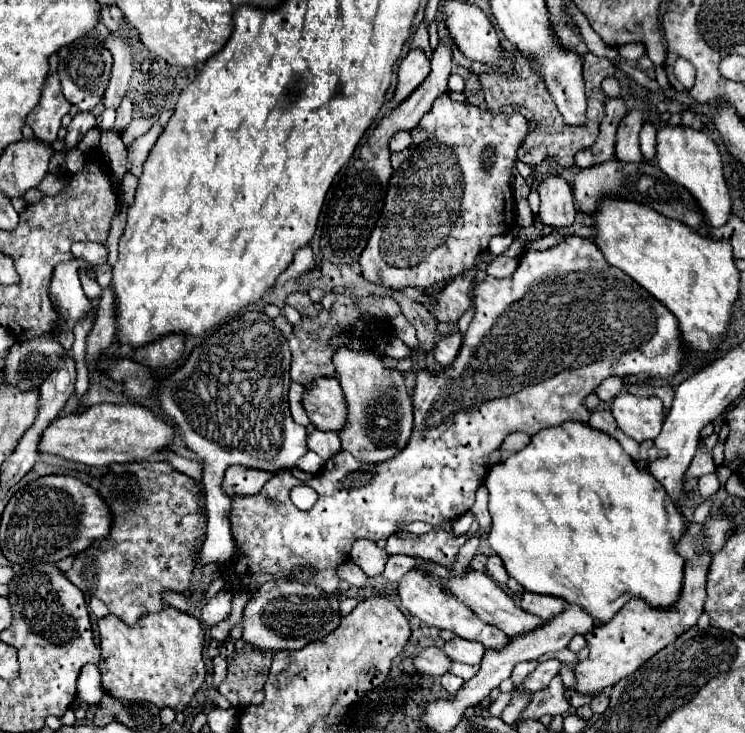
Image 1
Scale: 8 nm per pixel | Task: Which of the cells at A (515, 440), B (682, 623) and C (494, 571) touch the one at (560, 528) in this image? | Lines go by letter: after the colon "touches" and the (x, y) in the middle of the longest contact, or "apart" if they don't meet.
A: touches (521, 449)
B: touches (647, 600)
C: touches (502, 564)

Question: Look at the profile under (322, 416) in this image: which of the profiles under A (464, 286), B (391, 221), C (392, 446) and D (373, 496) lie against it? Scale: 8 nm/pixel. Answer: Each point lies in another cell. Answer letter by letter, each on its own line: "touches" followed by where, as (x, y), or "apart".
A: apart
B: apart
C: touches (345, 402)
D: apart

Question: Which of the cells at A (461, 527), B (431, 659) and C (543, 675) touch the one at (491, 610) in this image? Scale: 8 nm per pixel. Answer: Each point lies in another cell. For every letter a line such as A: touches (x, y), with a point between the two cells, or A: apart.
A: apart
B: apart
C: apart

